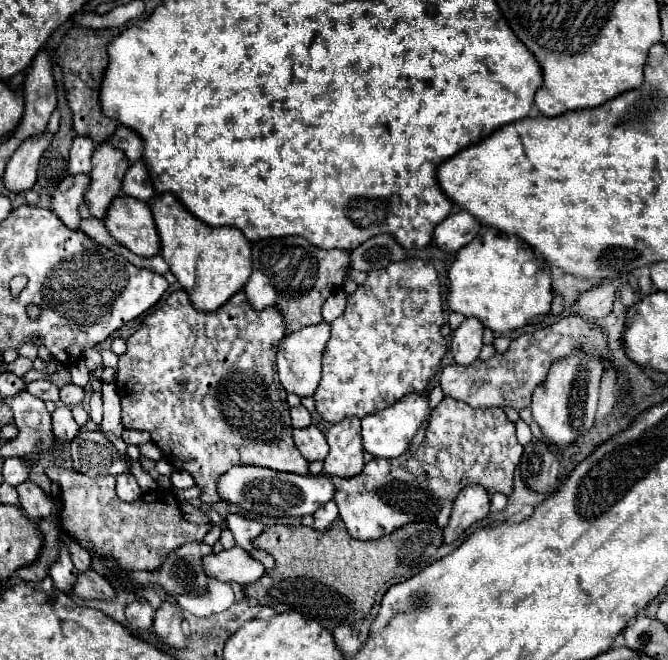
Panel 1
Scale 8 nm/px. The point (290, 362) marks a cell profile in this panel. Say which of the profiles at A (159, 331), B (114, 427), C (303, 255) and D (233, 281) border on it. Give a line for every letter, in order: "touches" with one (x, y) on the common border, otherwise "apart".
A: touches (276, 352)
B: apart
C: touches (304, 327)
D: apart

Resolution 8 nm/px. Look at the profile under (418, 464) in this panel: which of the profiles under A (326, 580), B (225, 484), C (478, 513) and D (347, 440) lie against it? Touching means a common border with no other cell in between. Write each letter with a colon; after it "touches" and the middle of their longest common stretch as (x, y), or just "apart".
A: touches (388, 533)
B: touches (334, 486)
C: touches (458, 495)
D: touches (351, 476)

